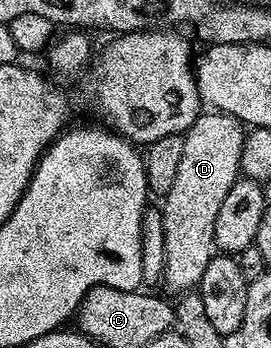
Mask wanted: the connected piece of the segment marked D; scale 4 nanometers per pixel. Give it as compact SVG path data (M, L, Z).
M215 110L205 111L197 116L188 131L183 133L182 163L178 165L178 174L174 178L174 186L162 197L162 211L166 226L166 266L164 267L163 287L168 287L173 294L195 289L199 285L202 274L206 274L206 266L214 255L214 221L218 219L218 209L226 194L230 194L230 186L241 179L240 159L246 135L245 125L235 116L227 112Z

